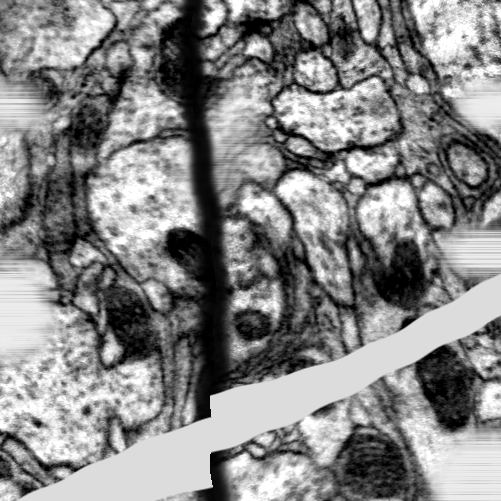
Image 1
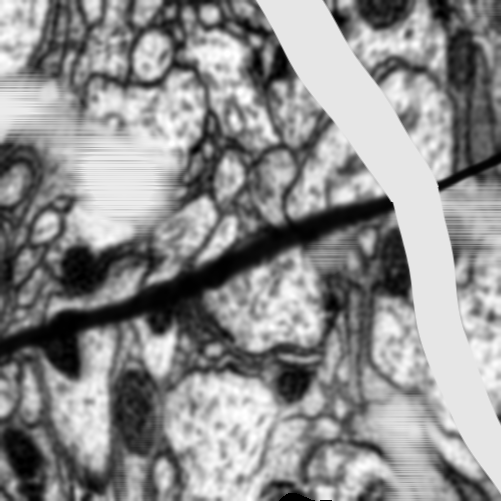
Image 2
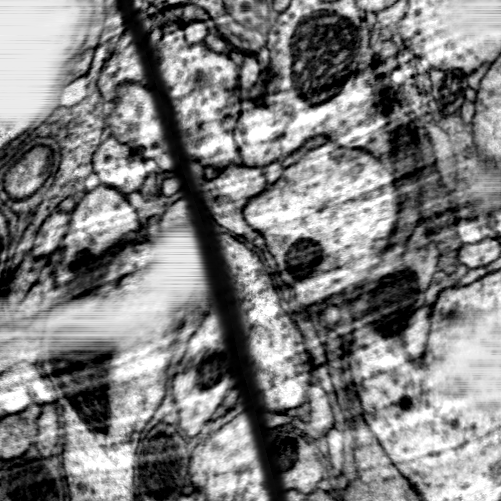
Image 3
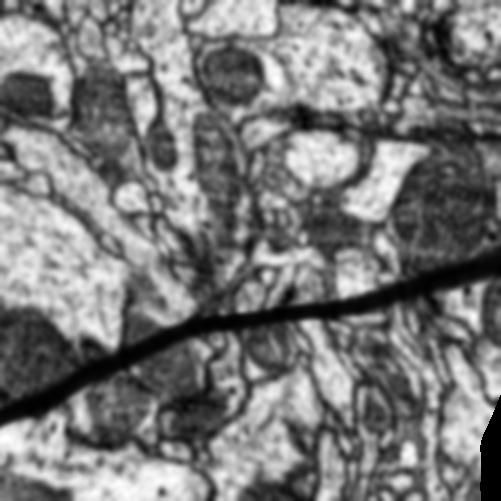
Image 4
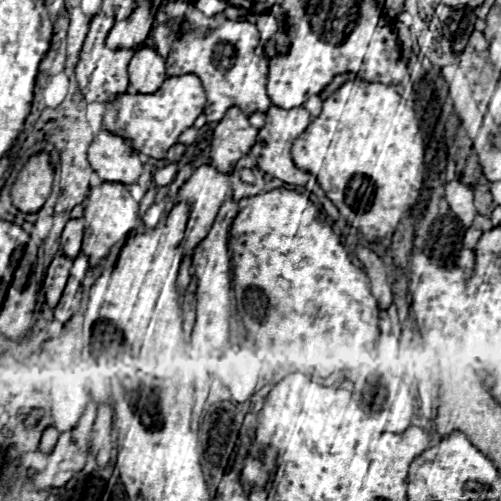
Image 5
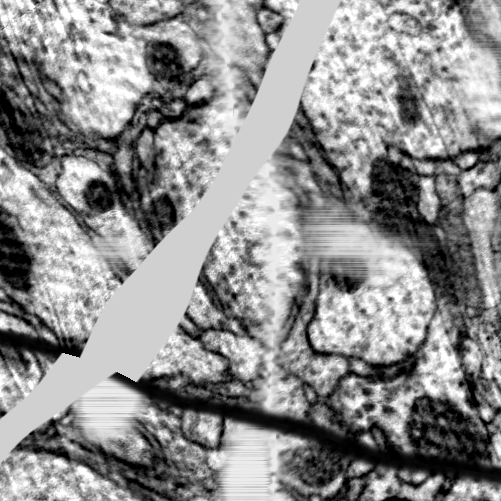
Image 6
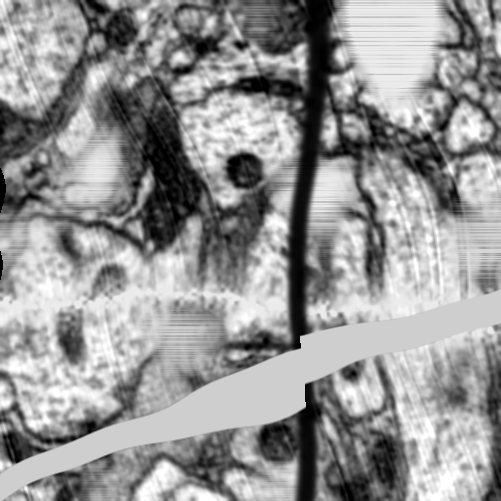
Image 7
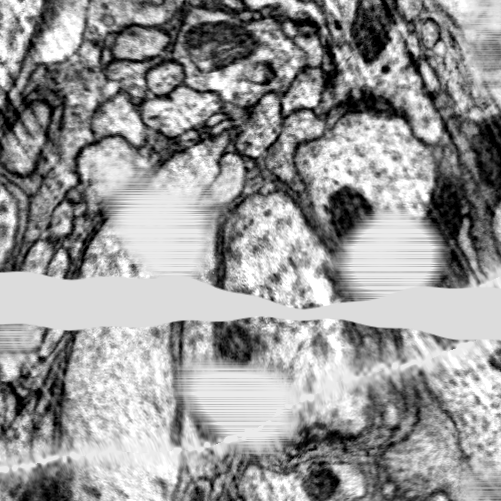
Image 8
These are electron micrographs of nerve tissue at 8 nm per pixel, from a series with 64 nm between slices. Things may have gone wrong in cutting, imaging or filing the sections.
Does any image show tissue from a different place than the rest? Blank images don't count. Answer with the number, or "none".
4

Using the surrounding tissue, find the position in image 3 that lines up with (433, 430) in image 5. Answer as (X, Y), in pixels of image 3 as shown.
(338, 498)

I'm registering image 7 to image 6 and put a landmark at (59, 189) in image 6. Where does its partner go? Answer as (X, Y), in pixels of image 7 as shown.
(382, 399)

